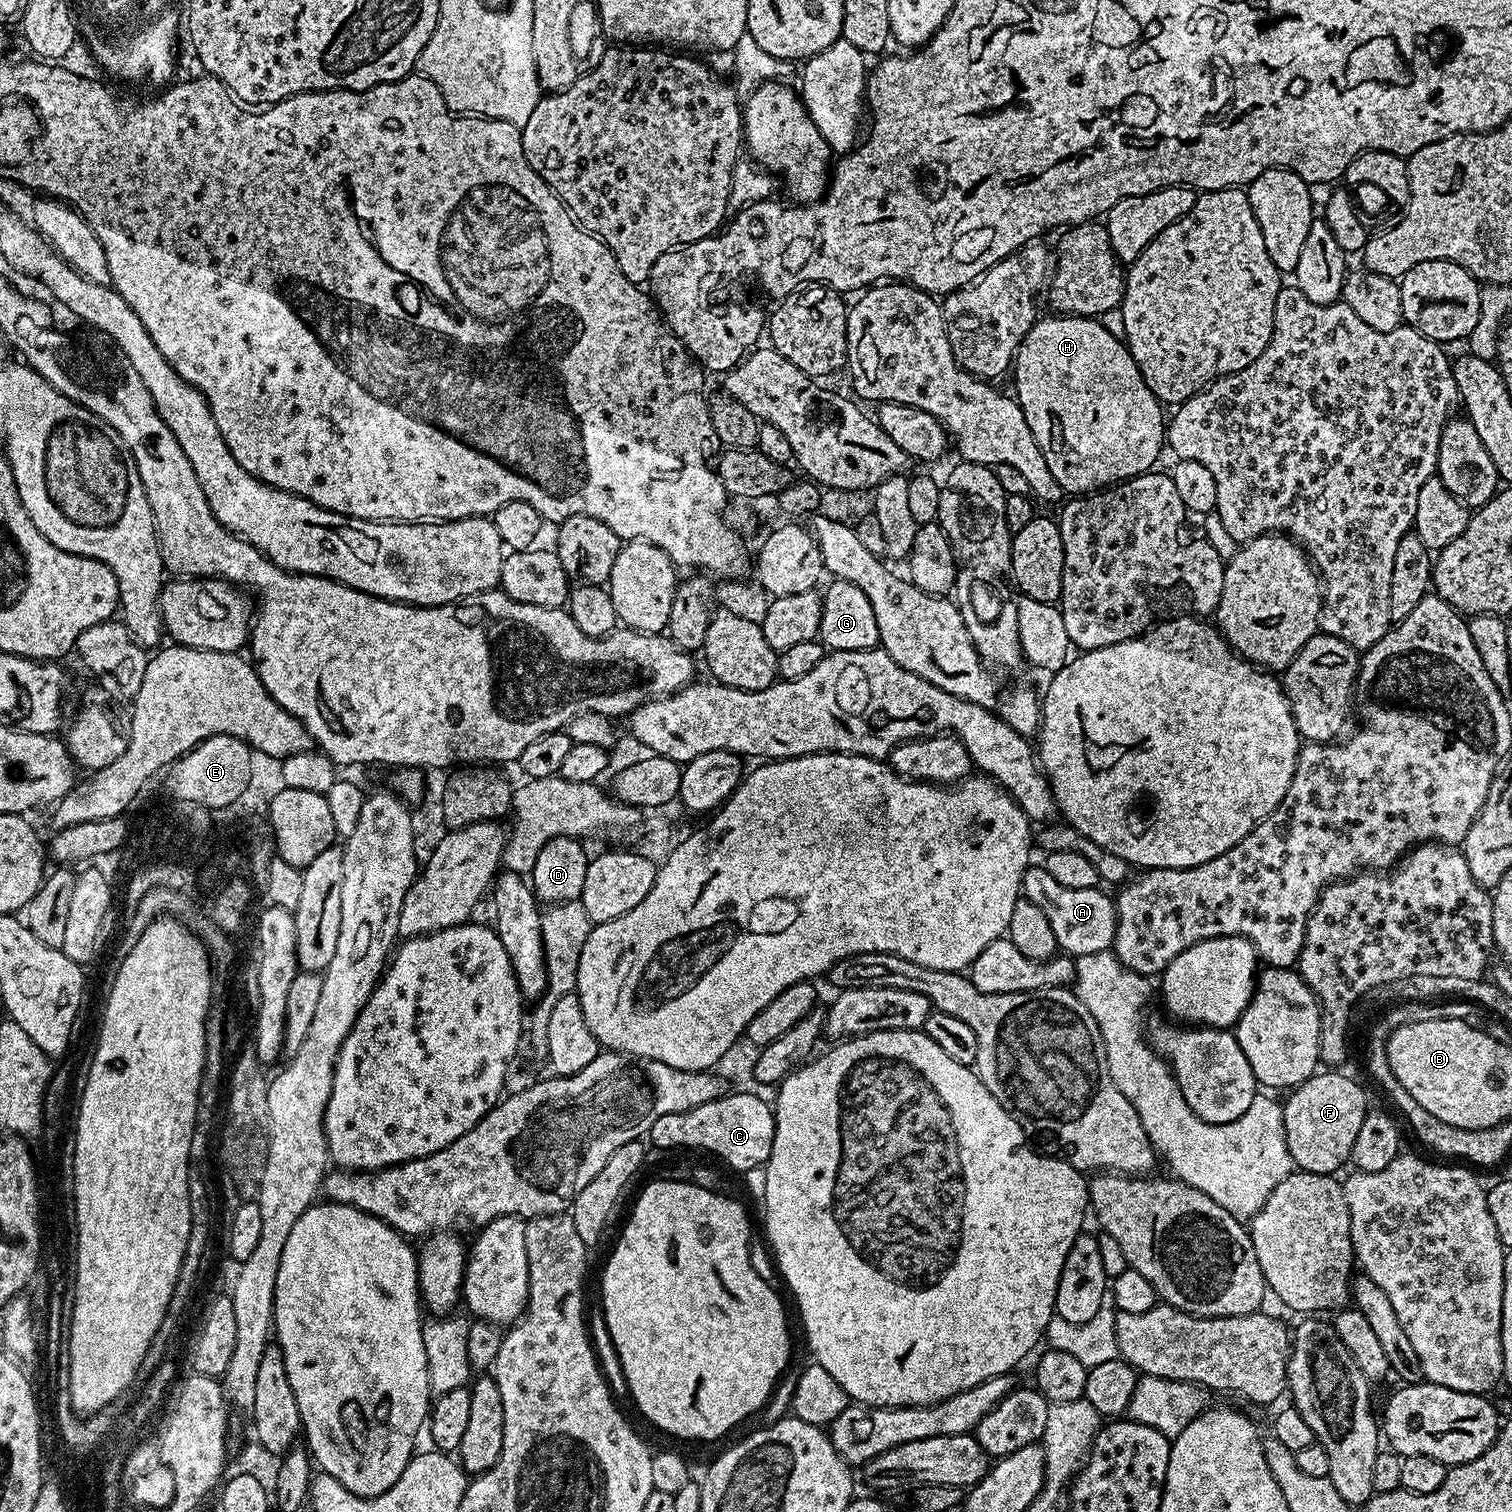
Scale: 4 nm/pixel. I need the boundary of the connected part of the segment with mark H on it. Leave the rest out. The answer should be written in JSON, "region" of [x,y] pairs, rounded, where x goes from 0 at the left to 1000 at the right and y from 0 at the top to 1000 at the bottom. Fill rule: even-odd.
{"region":[[[693,208],[693,210],[686,211],[683,218],[679,220],[675,231],[672,233],[671,247],[672,246],[672,259],[671,264],[674,267],[681,284],[684,287],[684,292],[689,298],[689,303],[692,303],[692,308],[694,308],[694,313],[706,327],[719,327],[729,324],[741,317],[747,317],[749,315],[754,315],[763,309],[762,307],[767,302],[767,296],[771,294],[771,272],[765,261],[758,255],[750,237],[746,233],[746,228],[743,225],[737,224],[734,219],[729,217],[728,212],[719,209],[702,209]]]}

